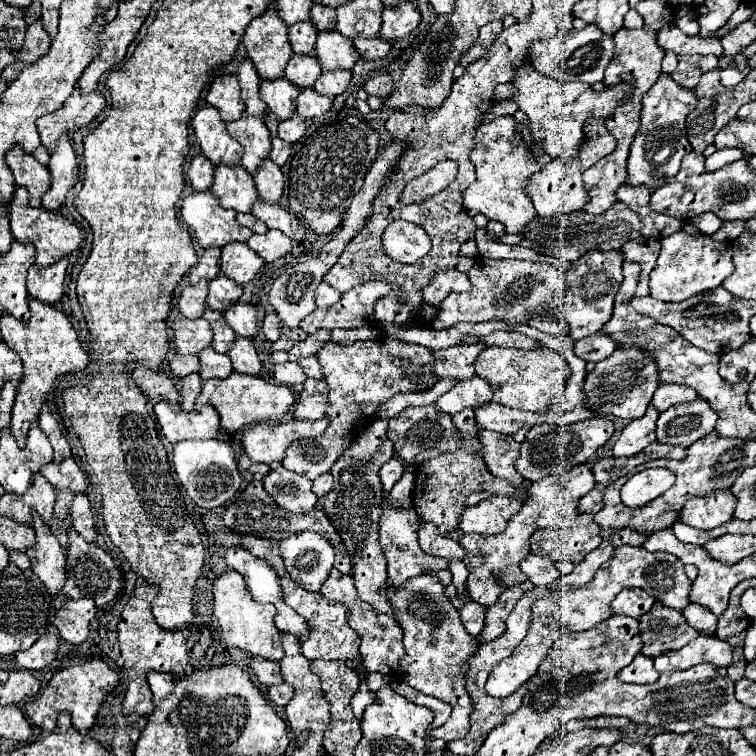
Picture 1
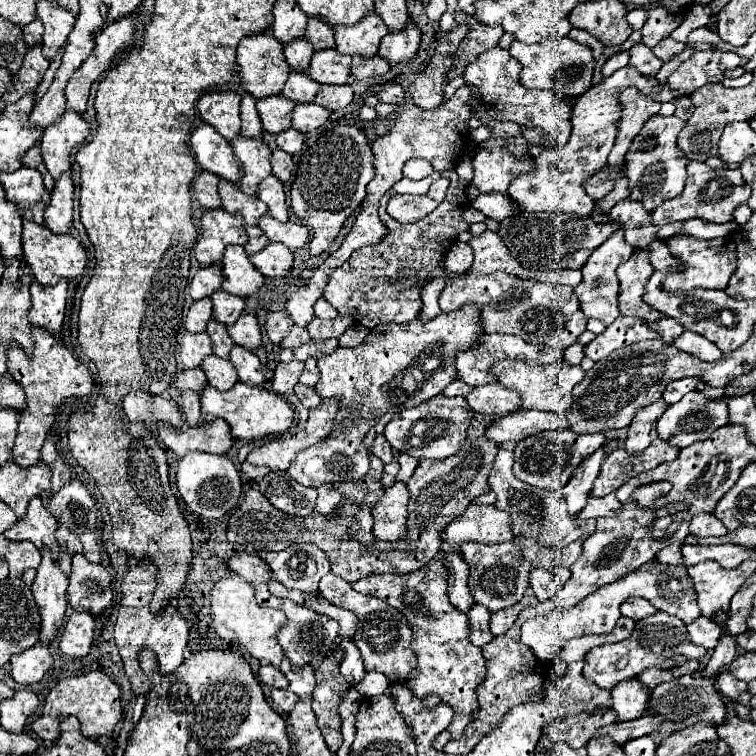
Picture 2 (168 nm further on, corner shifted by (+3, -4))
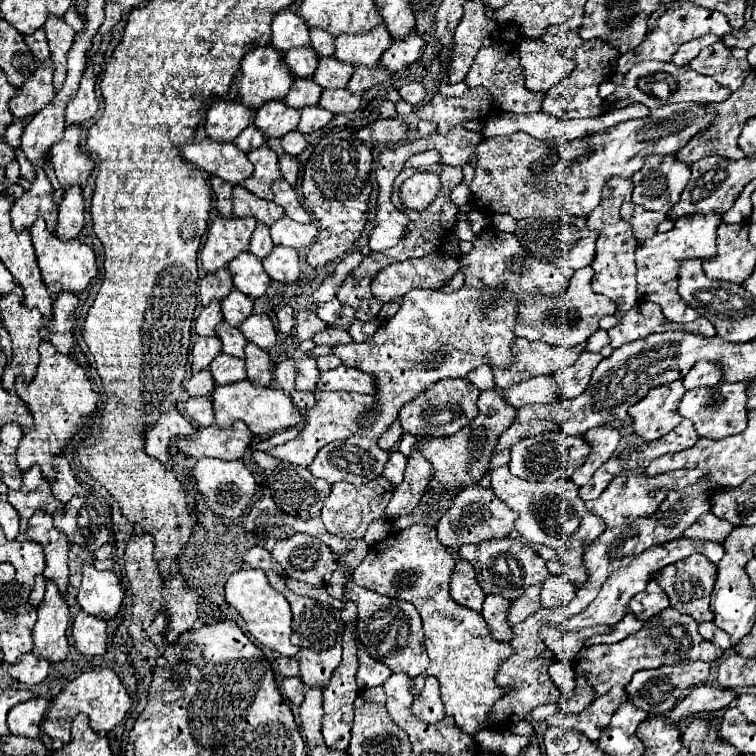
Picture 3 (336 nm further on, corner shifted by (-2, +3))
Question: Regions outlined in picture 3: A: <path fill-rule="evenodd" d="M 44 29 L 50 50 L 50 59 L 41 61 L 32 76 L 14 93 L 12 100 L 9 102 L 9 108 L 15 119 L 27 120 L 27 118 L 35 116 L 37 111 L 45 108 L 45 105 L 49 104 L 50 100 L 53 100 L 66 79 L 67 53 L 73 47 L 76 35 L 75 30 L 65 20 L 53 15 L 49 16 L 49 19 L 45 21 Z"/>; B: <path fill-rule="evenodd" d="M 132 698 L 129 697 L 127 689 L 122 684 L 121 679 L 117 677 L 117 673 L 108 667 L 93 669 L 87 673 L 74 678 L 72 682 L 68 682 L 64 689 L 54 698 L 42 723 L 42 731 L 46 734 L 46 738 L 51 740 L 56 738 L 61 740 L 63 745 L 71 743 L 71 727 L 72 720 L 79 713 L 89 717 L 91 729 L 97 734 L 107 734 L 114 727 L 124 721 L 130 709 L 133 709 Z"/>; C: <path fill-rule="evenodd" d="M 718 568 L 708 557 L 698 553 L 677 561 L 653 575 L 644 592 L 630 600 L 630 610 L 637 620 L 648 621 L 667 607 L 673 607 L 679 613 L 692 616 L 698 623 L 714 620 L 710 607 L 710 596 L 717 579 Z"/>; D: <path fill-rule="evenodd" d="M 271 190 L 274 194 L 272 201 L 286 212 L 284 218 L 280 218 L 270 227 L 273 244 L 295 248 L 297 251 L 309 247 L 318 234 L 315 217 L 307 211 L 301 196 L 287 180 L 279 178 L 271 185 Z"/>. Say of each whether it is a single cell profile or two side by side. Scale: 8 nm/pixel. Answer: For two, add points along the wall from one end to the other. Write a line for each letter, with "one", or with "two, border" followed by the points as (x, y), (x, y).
A: two, border (50, 59), (53, 68), (51, 82), (55, 93)
B: one
C: two, border (653, 578), (665, 593), (670, 606)
D: two, border (285, 215), (300, 222), (314, 222)

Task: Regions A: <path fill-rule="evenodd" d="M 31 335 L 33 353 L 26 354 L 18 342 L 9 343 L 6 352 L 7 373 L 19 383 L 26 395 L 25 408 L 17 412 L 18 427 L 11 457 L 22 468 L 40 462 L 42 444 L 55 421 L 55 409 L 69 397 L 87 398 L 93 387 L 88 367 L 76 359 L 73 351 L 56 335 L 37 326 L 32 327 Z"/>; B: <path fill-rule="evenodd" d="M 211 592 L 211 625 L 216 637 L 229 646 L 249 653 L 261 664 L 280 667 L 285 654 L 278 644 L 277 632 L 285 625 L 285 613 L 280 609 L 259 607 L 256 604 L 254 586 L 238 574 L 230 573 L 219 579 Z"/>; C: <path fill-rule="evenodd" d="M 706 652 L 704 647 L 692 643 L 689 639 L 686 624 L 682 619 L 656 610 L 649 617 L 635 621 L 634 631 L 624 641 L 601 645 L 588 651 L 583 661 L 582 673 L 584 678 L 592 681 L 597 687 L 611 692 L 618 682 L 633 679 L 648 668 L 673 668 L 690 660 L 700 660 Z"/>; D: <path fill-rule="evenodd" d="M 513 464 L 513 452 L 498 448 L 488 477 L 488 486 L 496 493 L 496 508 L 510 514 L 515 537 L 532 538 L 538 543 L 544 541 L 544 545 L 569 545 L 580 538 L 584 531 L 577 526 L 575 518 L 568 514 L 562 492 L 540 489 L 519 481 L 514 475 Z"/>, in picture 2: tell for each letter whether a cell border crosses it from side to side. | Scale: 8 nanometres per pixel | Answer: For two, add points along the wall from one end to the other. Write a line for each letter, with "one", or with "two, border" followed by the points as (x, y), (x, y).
A: one
B: one
C: one
D: one

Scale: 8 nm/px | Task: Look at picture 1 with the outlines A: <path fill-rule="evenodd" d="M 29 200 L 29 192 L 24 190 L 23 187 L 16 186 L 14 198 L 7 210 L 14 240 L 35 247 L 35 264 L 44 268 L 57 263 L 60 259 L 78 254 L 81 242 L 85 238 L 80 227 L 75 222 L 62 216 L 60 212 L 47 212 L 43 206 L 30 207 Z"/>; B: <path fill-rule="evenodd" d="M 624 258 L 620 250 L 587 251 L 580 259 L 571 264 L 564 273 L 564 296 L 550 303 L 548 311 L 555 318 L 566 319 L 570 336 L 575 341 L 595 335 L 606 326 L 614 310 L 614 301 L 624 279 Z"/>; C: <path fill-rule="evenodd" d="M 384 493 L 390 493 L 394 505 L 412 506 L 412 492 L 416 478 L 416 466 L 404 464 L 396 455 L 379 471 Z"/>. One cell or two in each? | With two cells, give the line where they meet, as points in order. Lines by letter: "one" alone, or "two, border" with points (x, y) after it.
A: one
B: one
C: two, border (406, 464), (399, 478), (390, 492)

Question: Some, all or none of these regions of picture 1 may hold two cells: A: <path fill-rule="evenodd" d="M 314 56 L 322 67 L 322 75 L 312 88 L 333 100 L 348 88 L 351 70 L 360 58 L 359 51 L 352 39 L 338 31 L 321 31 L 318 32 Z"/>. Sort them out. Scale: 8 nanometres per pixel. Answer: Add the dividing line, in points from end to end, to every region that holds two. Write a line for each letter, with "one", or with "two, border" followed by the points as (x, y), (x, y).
A: two, border (350, 70), (324, 70), (322, 72)

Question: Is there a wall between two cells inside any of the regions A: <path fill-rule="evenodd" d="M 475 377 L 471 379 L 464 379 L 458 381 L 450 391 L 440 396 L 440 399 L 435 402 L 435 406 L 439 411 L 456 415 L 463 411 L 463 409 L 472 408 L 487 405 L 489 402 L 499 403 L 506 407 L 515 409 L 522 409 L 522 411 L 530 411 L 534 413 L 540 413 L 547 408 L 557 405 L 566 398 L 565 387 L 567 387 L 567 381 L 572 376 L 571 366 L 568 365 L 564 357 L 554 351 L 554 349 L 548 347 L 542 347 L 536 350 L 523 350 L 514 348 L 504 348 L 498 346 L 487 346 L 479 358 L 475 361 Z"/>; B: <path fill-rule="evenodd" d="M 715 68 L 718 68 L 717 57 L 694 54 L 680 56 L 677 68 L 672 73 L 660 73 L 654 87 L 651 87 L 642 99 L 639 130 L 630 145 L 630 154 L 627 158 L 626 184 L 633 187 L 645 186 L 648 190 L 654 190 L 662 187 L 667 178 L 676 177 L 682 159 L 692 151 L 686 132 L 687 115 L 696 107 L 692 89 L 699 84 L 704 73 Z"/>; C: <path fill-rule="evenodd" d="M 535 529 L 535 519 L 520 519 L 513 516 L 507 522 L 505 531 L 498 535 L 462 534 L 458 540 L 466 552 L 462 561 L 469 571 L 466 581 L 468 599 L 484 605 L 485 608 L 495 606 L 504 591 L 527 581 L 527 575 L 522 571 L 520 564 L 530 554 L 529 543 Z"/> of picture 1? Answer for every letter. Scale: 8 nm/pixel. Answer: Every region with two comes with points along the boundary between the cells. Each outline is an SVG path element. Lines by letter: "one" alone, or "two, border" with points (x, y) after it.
A: two, border (475, 374), (484, 378), (492, 388), (492, 401)
B: two, border (670, 74), (669, 76), (677, 83), (691, 90)
C: one

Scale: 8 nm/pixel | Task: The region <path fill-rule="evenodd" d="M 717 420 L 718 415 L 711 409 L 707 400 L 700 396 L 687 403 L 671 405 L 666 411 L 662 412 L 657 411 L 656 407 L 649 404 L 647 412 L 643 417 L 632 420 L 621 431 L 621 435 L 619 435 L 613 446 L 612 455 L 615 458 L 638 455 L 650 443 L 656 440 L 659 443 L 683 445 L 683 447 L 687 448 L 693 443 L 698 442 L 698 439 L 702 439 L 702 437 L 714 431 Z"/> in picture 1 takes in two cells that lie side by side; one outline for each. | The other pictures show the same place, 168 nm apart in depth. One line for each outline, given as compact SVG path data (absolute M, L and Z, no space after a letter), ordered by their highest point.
M698 396L692 401L671 405L666 411L660 412L656 440L687 448L714 431L717 420L718 415L707 400Z
M649 404L647 412L643 417L638 417L627 424L621 431L615 445L612 455L617 457L632 457L638 455L647 448L650 443L656 441L656 424L660 412L656 407Z

